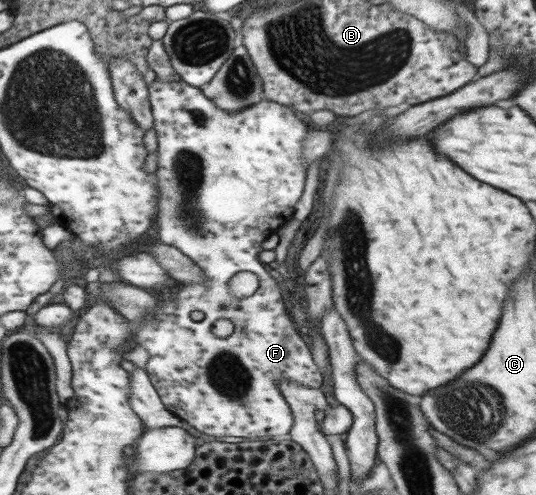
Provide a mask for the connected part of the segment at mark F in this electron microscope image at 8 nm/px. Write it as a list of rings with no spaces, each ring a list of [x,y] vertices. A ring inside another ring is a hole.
[[[155,79],[150,83],[150,92],[160,137],[157,171],[161,173],[159,177],[163,183],[163,215],[159,215],[161,239],[193,257],[204,269],[208,281],[179,283],[173,291],[165,293],[167,301],[161,303],[157,317],[141,323],[139,343],[151,353],[147,370],[167,407],[187,421],[195,432],[215,437],[233,435],[233,439],[289,437],[296,417],[283,395],[280,381],[289,378],[320,388],[325,384],[325,377],[315,359],[310,339],[300,333],[292,314],[287,313],[279,279],[267,271],[261,255],[263,243],[294,219],[295,207],[307,189],[308,165],[303,153],[309,125],[301,121],[301,114],[293,106],[285,106],[277,100],[265,99],[259,105],[231,115],[216,105],[202,88],[184,80]],[[241,271],[261,275],[263,283],[251,297],[238,298],[229,287],[233,277]],[[229,311],[236,330],[228,338],[221,339],[211,331],[219,319],[229,319]],[[195,313],[205,315],[205,319],[197,323],[211,325],[191,325]]]

